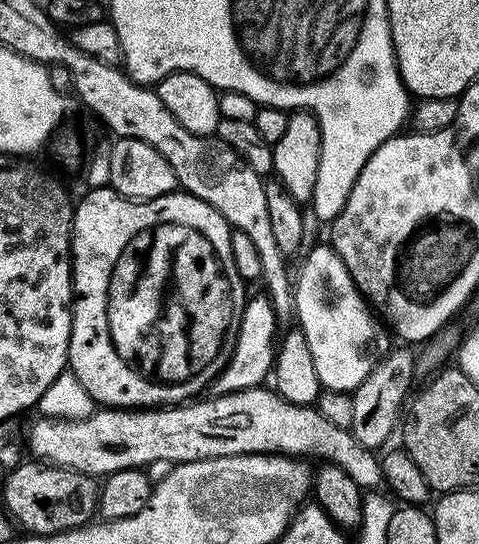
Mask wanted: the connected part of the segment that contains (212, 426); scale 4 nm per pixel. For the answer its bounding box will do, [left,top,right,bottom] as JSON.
[27,386,384,492]

